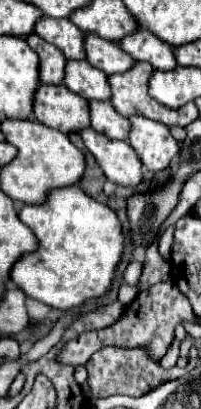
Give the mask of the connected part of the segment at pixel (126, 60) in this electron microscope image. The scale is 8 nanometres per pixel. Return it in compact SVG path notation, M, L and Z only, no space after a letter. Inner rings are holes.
M85 34L85 48L87 48L87 62L105 74L119 74L131 70L135 60L121 50L119 44L99 38L97 34Z

